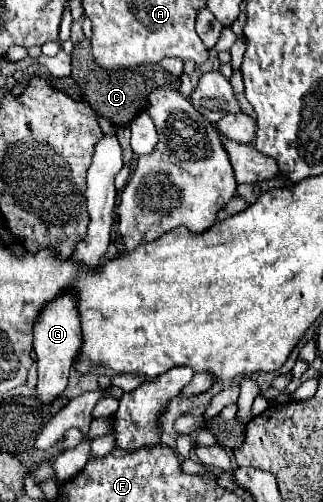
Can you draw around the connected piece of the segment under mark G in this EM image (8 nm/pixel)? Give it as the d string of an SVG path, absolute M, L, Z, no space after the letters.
M66 292L58 296L46 310L42 310L36 326L34 326L34 352L36 352L36 364L38 364L38 384L36 384L36 398L42 406L50 406L52 400L56 400L70 376L72 362L78 354L82 334L80 334L80 322L78 322L78 308L74 302L74 294Z

